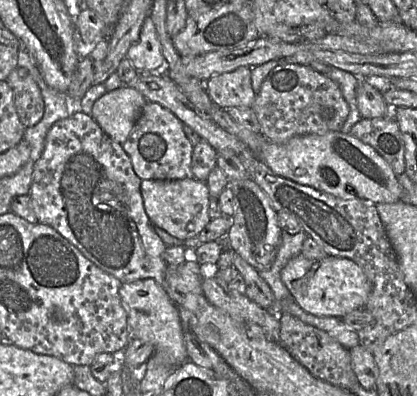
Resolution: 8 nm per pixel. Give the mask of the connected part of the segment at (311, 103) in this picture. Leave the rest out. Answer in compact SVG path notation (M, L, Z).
M279 64L268 74L252 105L261 133L271 142L282 144L299 135L340 131L349 106L339 86L310 65Z

